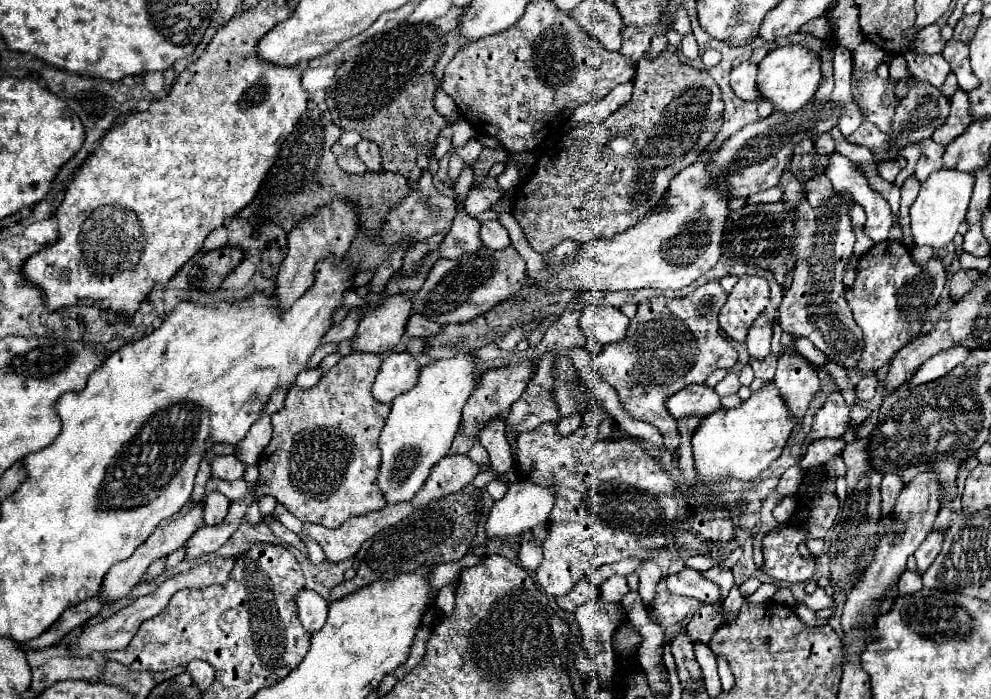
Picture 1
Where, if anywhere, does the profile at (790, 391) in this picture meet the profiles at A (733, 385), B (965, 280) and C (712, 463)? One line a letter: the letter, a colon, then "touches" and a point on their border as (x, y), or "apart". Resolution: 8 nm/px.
A: apart
B: apart
C: touches (786, 404)

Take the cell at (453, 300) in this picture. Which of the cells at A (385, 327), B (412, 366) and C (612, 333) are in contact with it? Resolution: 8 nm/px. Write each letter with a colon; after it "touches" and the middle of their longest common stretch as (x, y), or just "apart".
A: touches (412, 302)
B: apart
C: apart

